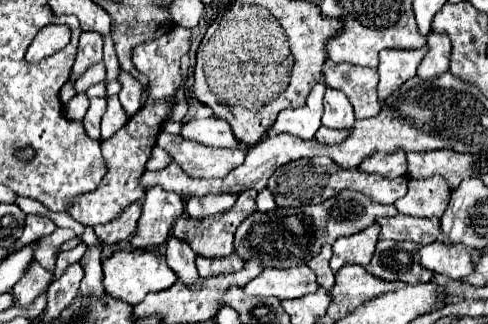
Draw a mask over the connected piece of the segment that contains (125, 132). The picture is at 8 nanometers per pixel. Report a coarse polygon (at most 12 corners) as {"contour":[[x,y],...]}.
{"contour":[[190,30],[134,48],[148,102],[100,140],[108,174],[66,212],[84,226],[144,198],[140,176],[182,86]]}

